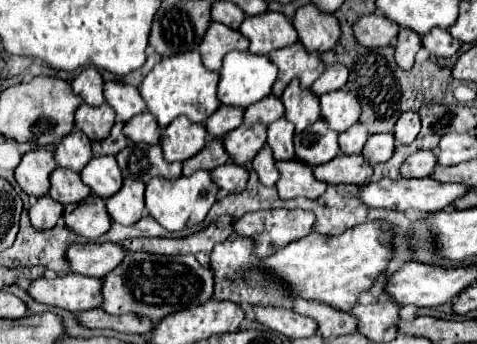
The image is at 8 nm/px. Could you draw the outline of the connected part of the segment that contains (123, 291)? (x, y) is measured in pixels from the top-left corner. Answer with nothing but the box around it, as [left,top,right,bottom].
[102,253,212,323]

